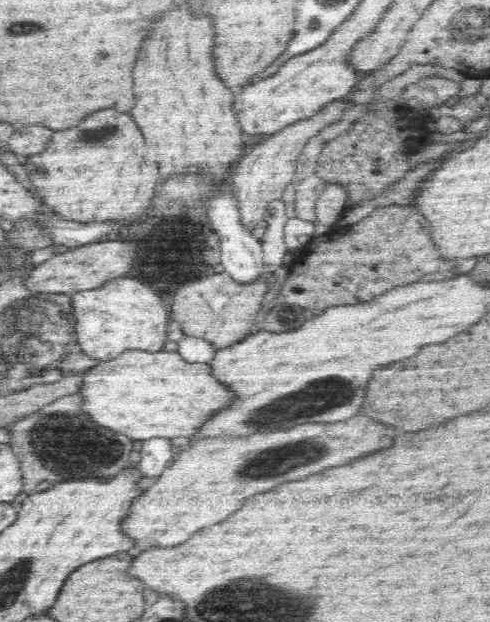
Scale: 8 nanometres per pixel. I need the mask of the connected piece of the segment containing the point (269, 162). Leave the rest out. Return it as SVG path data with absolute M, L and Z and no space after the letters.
M337 100L325 104L317 114L311 118L299 120L295 124L283 127L283 130L271 134L270 138L247 149L238 159L235 174L231 178L231 191L238 200L239 212L243 226L247 231L253 231L257 224L264 220L267 207L273 200L281 199L286 186L291 183L295 172L295 162L301 155L309 138L315 136L322 128L337 122L343 116L345 102Z

